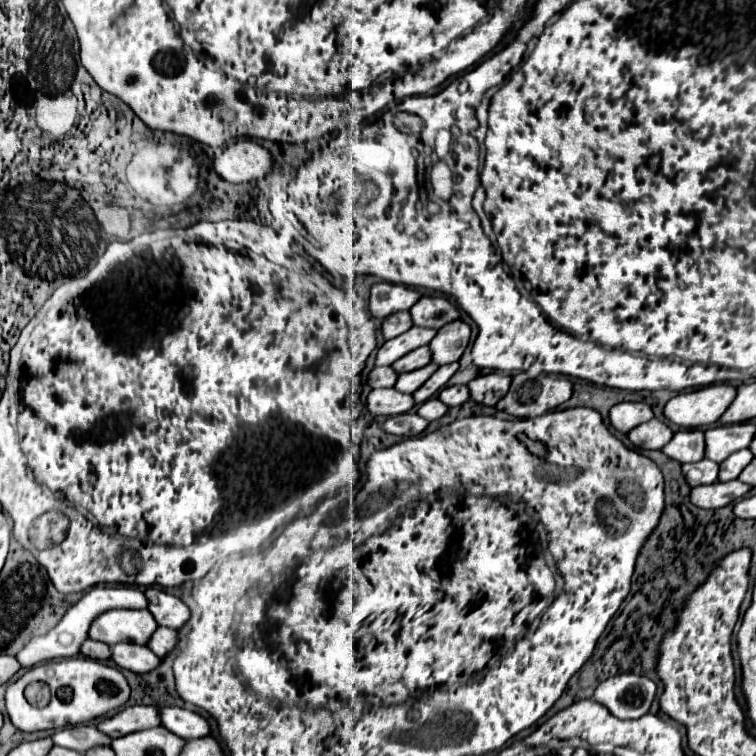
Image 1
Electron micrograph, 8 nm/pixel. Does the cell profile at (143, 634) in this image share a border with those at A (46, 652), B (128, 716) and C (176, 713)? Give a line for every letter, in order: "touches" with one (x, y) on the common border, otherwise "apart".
A: touches (112, 609)
B: apart
C: apart

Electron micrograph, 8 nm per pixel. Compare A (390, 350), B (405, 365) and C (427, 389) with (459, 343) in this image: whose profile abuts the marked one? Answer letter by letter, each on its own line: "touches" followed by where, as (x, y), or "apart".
A: touches (431, 339)
B: touches (430, 353)
C: touches (448, 363)

